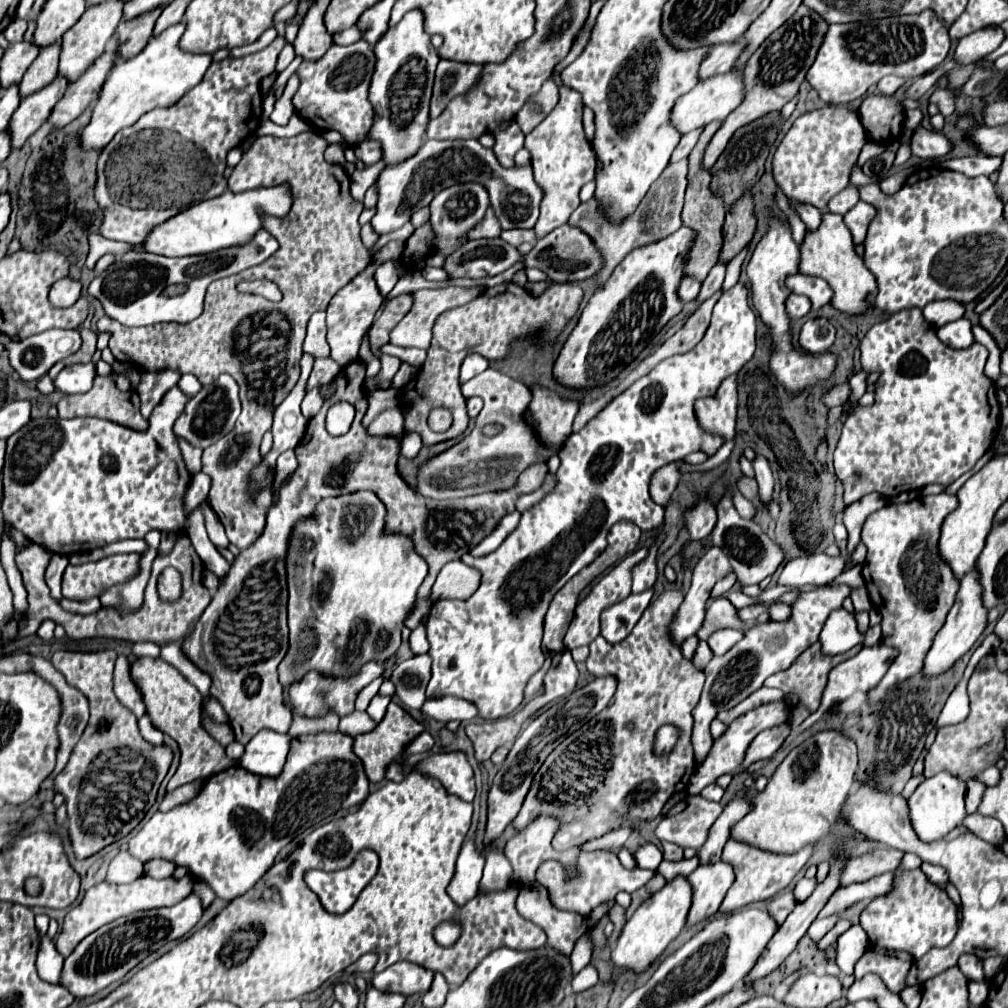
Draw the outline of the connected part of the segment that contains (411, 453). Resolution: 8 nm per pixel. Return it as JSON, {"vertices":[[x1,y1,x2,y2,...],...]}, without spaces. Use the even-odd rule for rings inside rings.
{"vertices":[[407,433,403,437,403,449,401,449,403,457,415,459,419,455,419,451,421,451,421,437,417,433]]}

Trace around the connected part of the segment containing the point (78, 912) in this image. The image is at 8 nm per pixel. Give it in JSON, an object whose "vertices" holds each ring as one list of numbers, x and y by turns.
{"vertices":[[141,875,137,881,129,883,129,885,115,885,115,883,99,883,95,887,91,887,81,905,77,905,75,909,71,909,65,917,65,923,63,923,63,929,57,937,57,951,67,957,81,939,85,939,89,933,93,933,95,929,119,919,119,917,125,917,125,915,131,915,135,911,145,911,145,909,155,909,155,907,169,907,169,905,177,905,179,901,183,901,183,897,187,897,191,893,191,877,181,877,181,879,173,879,173,877,167,877,167,879,153,879,149,875]]}

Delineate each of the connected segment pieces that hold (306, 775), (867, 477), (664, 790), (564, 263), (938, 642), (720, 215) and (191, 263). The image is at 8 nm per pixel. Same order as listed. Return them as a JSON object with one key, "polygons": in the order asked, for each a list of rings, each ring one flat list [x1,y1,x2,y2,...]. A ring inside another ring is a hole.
{"polygons":[[[339,731,301,735,291,739,285,767,277,777,261,777,241,767,229,767,223,773,207,779,203,791,189,803,183,803,167,813,157,811,143,825,143,829,133,839,129,839,129,853,143,863,159,857,173,861,175,865,185,865,191,869,193,877,205,879,221,899,233,901,235,897,249,891,265,875,277,853,295,835,331,817,331,811,335,813,341,809,351,809,365,801,370,781,352,746,353,738]],[[905,309,893,313,887,321,873,325,863,337,859,351,861,369,877,371,879,379,875,383,875,403,871,407,857,407,847,417,839,445,833,453,833,467,843,483,845,507,867,493,879,493,885,499,893,499,901,491,921,489,929,483,947,487,963,473,971,471,977,459,993,445,1001,425,995,383,983,373,987,349,979,343,963,351,951,349,939,341,935,327,923,319,919,309]],[[665,591,655,601,651,601,651,605,643,611,641,619,637,621,635,629,625,641,611,645,603,637,597,637,589,645,591,653,587,657,587,671,593,677,613,675,617,679,617,691,611,699,611,705,605,711,595,715,589,723,585,723,573,735,569,735,563,741,563,747,557,747,553,751,553,761,543,763,543,771,535,775,533,785,525,797,525,803,513,821,517,829,523,829,525,825,529,825,539,813,549,813,553,817,559,817,563,825,553,839,553,847,557,851,565,851,569,847,579,847,591,839,603,837,605,833,619,829,621,823,627,819,653,821,661,813,665,801,673,793,687,787,687,781,691,773,695,771,695,757,693,757,693,745,691,745,691,729,693,729,691,711,699,701,705,675,691,661,683,659,681,649,667,639,669,637,667,625,671,617,675,615,675,611,679,609,681,601,683,601,681,591],[663,725,677,727,679,739,669,755,657,757,653,753,653,737,657,729]],[[561,225,543,239,539,239,531,253,523,259,523,263,525,267,537,267,545,271,547,277,557,283,575,283,595,275,595,269,603,265,603,259,599,257,599,249,595,249,595,243,591,241,591,237,587,237,587,233,573,225]],[[971,569,971,573,967,573,967,577,961,577,959,579,959,593,957,593,955,605,951,607,943,629,937,633,937,637,933,641,933,647,927,653,927,657,925,657,923,673,927,677,945,673,959,657,963,657,973,647,973,643,981,637,985,625,987,625,987,609,983,605,983,597,981,597,979,573,975,573,975,569]],[[713,121,711,125,707,125,695,145,695,149,691,151,691,157,689,157,689,187,687,187,687,193,685,193,685,207,683,207,683,225,691,227,693,231,697,231,697,237,695,237,695,243,693,243,693,249,691,249,691,257,687,261,687,267,685,267,685,273,697,277,699,281,703,281,707,277,707,273,711,271,711,267,719,261,719,251,721,251,721,245,723,245,723,221,725,221,725,203,721,197,715,197,715,193,711,193,709,189,709,183,711,183,711,173,709,169,703,169,701,165,701,159,703,159,703,153,705,153,705,147,709,145,711,137,715,135,715,131,721,127,721,121]],[[261,229,249,241,249,245,219,249,215,253,205,253,199,257,167,259,145,251,129,251,91,281,89,295,101,301,105,313,111,319,127,327,143,327,155,323,189,323,201,315,203,297,209,283,263,263,277,249,277,239]]]}

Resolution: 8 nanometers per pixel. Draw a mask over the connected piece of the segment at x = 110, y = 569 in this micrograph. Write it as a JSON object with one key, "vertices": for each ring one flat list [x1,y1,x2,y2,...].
{"vertices":[[139,553,109,555,85,565,67,565,63,573,63,597,67,599,91,599,99,597,107,587,125,583,139,569]]}

